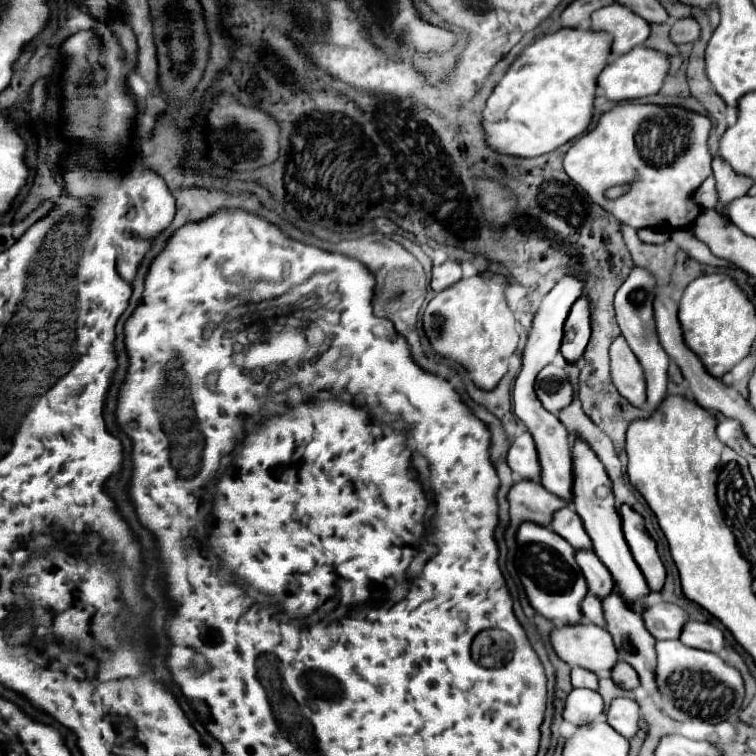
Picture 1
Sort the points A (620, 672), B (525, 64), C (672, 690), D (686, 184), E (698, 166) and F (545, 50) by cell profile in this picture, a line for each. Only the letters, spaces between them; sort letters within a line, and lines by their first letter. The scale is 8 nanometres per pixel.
A
B F
C
D E

